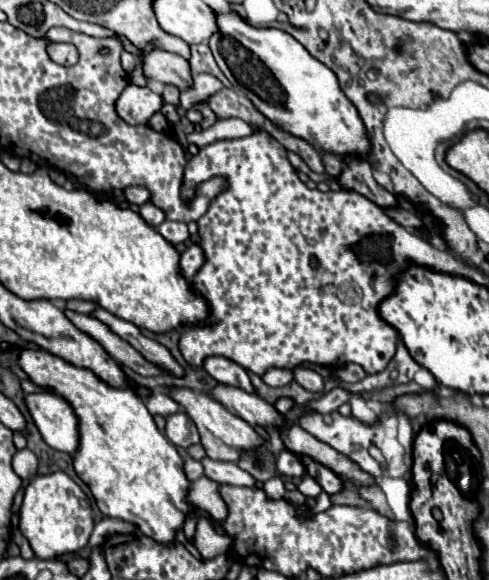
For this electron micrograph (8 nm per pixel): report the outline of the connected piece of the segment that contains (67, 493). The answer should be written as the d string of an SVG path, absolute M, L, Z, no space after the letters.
M48 473L48 475L36 475L30 479L30 483L24 489L24 503L20 507L20 533L30 541L30 547L34 549L38 559L50 559L62 553L74 553L88 545L90 533L92 533L94 521L92 521L92 509L86 493L64 473Z

